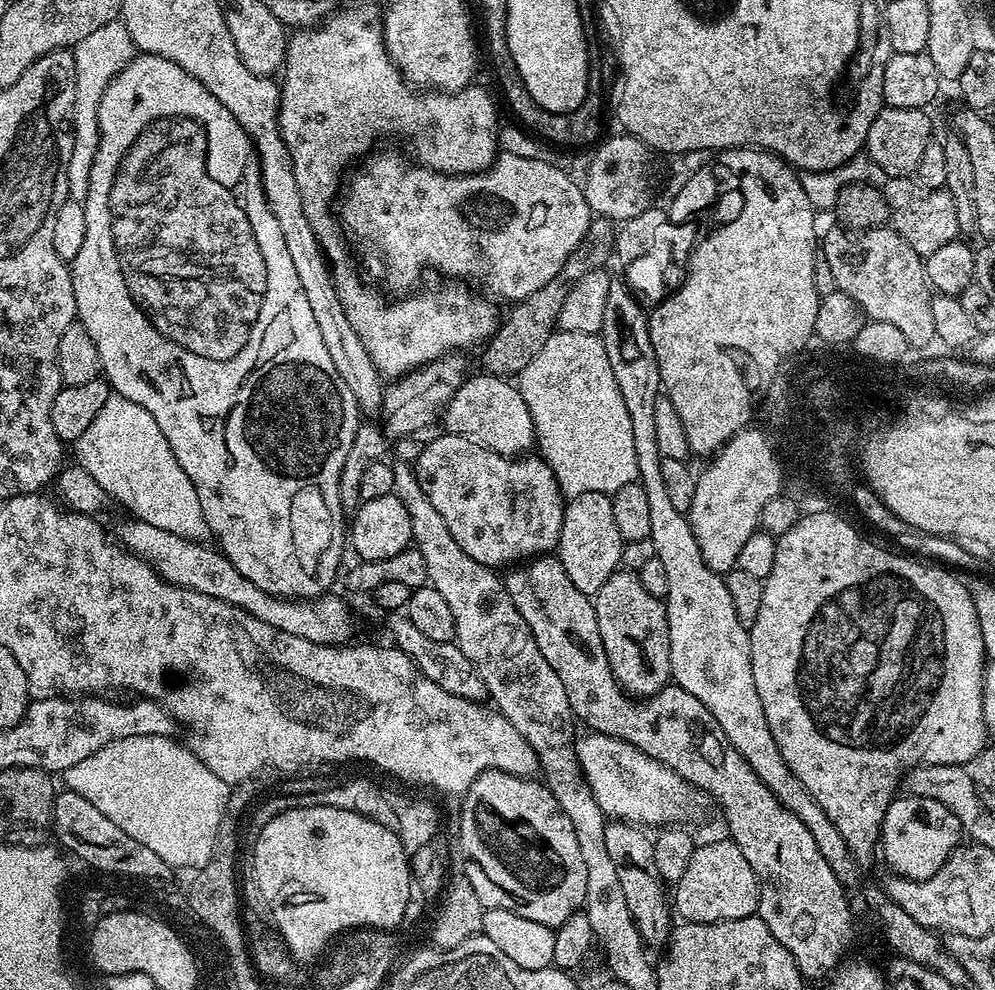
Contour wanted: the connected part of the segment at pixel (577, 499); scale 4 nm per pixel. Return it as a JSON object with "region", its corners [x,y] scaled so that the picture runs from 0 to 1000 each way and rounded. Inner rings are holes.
{"region":[[[590,497],[574,502],[567,512],[566,531],[559,548],[559,563],[574,590],[585,599],[597,602],[605,591],[612,589],[612,572],[623,567],[627,544],[617,523],[616,507],[607,497]]]}

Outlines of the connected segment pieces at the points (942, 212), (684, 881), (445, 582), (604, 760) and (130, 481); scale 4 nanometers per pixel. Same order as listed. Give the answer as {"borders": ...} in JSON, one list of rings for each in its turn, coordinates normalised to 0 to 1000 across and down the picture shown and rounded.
{"borders":[[[[916,177],[889,181],[886,193],[892,202],[894,228],[926,261],[966,237],[960,204],[949,190],[929,190]]],[[[735,847],[706,852],[698,858],[688,882],[677,893],[679,921],[682,928],[696,933],[713,933],[723,929],[744,929],[760,920],[762,890],[754,879],[744,856]]],[[[399,463],[394,467],[393,498],[405,507],[412,520],[414,546],[426,569],[429,589],[447,604],[452,618],[456,621],[457,649],[464,657],[465,663],[477,673],[483,683],[490,683],[492,676],[501,678],[501,681],[509,681],[511,676],[521,675],[524,671],[537,671],[537,667],[548,667],[530,628],[514,608],[504,583],[495,575],[478,568],[459,553],[444,521],[424,495],[415,470]]],[[[598,739],[590,742],[577,755],[577,762],[586,778],[585,784],[608,825],[622,826],[642,834],[683,834],[688,831],[686,828],[707,826],[709,802],[675,780],[670,773],[643,759],[631,758],[626,748],[616,747],[611,742]]],[[[114,398],[107,406],[107,410],[103,410],[103,418],[98,418],[98,422],[80,439],[80,443],[75,445],[74,453],[80,460],[78,469],[94,481],[110,502],[116,502],[127,512],[134,513],[137,516],[134,518],[140,524],[166,533],[168,537],[188,539],[193,543],[205,543],[201,541],[208,539],[211,529],[207,524],[205,506],[197,496],[197,489],[179,467],[157,423],[143,410],[128,404],[126,400]]]]}

